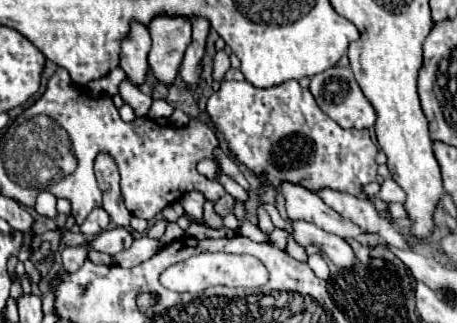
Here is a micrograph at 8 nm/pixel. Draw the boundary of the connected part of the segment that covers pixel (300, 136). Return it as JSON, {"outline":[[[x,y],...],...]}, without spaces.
{"outline":[[[223,81],[219,91],[207,101],[207,115],[227,141],[235,159],[251,175],[261,179],[257,197],[267,187],[281,189],[283,183],[293,183],[313,193],[329,187],[359,199],[369,199],[363,187],[377,177],[377,147],[369,131],[339,127],[317,107],[311,91],[303,89],[297,81],[269,89],[257,89],[247,81]]]}

